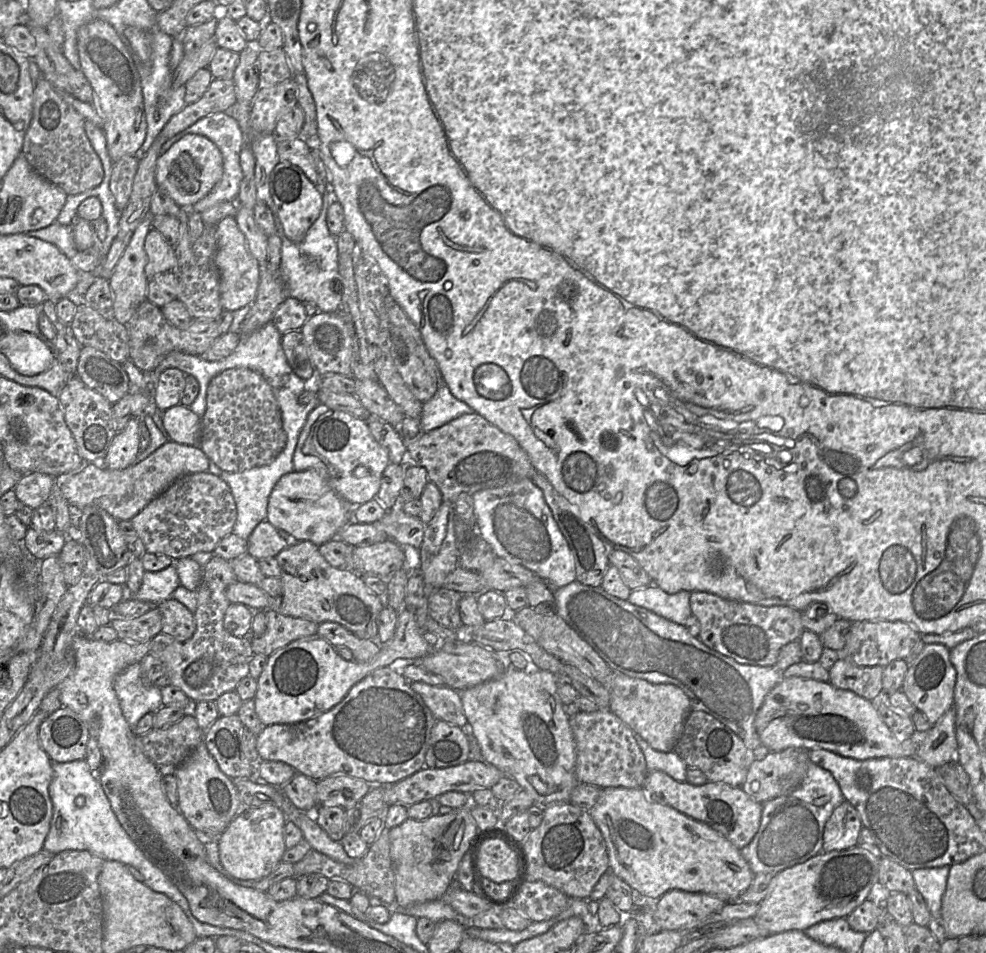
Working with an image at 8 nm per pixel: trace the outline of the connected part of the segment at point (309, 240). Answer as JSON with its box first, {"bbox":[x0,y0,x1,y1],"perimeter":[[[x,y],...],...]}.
{"bbox":[273,191,342,312],"perimeter":[[[331,191],[324,192],[320,215],[308,230],[304,240],[299,243],[292,242],[285,236],[278,217],[273,215],[277,234],[282,241],[280,273],[287,294],[302,303],[314,304],[321,312],[337,312],[342,299],[342,284],[338,282],[337,237],[331,235],[326,222],[327,210],[331,200],[333,200]]]}

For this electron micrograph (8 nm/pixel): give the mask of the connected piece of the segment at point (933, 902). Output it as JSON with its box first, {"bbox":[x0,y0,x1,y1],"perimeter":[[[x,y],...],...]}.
{"bbox":[911,866,950,916],"perimeter":[[[950,866],[911,870],[916,889],[924,898],[931,916],[941,916],[949,870]]]}

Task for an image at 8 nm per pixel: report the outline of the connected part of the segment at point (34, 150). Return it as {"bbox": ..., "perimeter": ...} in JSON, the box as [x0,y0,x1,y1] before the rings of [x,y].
{"bbox":[21,77,103,194],"perimeter":[[[44,77],[37,80],[33,91],[32,119],[24,135],[21,152],[37,174],[63,189],[66,194],[97,186],[103,179],[102,163],[85,133],[84,120],[72,105],[55,92]]]}

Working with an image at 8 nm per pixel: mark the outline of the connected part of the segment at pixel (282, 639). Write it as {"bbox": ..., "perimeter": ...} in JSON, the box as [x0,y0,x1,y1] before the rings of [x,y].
{"bbox":[249,610,318,656],"perimeter":[[[266,610],[267,627],[261,636],[249,635],[254,654],[270,656],[289,643],[317,636],[318,624],[312,620],[282,615],[274,610]]]}

